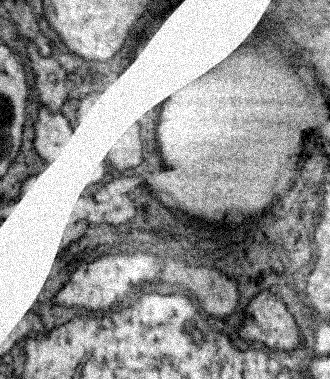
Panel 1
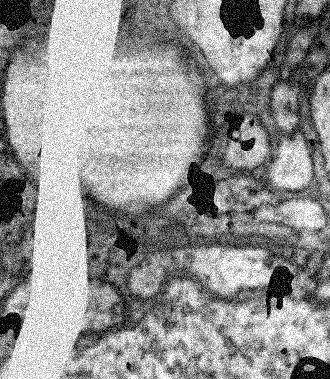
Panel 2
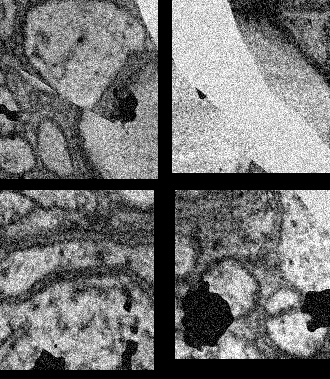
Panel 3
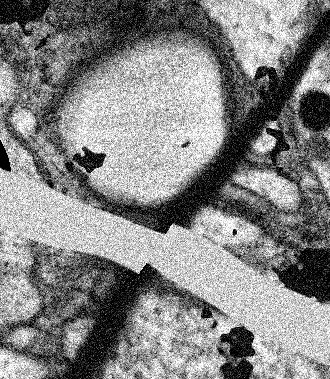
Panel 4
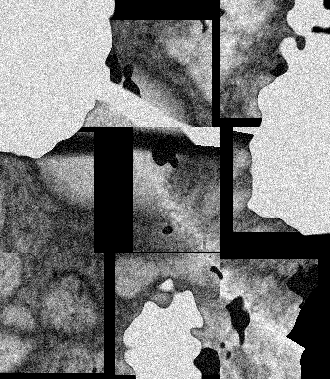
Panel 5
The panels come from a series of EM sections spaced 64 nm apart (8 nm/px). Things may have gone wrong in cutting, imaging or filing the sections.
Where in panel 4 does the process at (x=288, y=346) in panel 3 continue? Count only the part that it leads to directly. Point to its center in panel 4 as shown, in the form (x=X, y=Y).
(x=4, y=371)

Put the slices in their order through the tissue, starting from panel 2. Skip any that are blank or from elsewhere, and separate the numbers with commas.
2, 1, 4, 5, 3

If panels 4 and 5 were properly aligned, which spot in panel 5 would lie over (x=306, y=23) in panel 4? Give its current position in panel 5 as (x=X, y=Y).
(x=267, y=4)

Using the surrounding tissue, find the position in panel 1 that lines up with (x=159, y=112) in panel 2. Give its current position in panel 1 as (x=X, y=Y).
(x=213, y=110)

